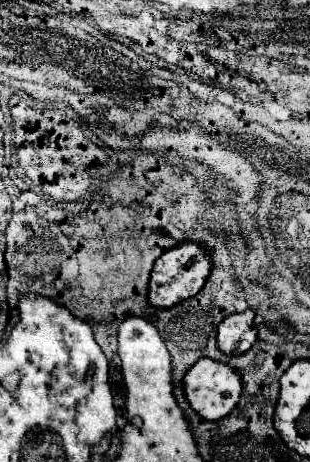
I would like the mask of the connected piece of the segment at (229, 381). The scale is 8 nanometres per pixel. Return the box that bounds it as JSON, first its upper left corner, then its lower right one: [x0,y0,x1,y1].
[184,358,244,420]

